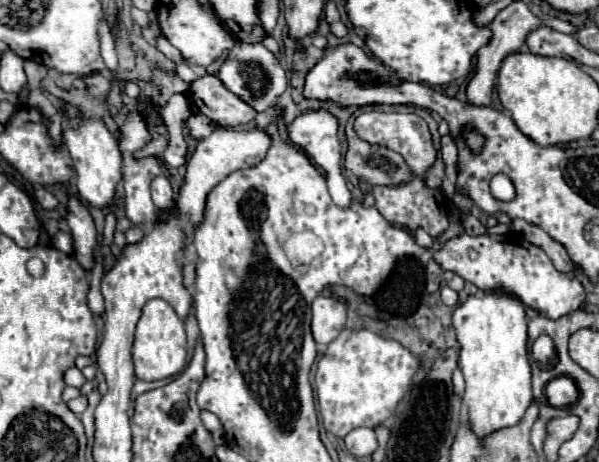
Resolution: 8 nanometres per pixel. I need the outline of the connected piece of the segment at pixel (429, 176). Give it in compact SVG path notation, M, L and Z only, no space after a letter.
M439 156L439 158L435 160L435 164L427 170L427 174L425 174L425 184L427 184L429 188L439 188L443 176L445 176L445 172L443 172L443 160L441 160L441 156Z

